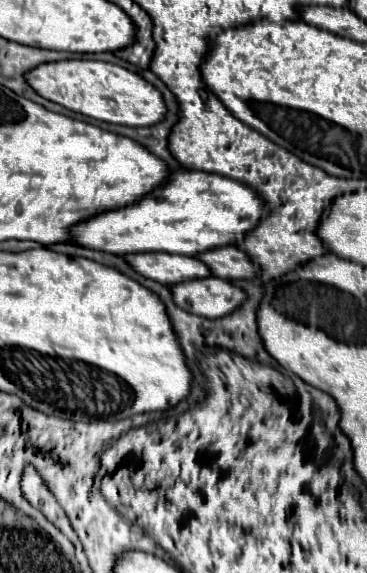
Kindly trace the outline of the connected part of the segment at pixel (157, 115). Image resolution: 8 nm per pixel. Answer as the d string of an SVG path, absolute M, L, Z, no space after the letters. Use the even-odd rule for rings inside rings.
M86 59L54 61L34 67L32 71L28 71L26 79L38 95L98 121L128 127L150 127L166 117L166 103L162 99L162 93L152 87L152 83L148 83L142 75L114 63Z

